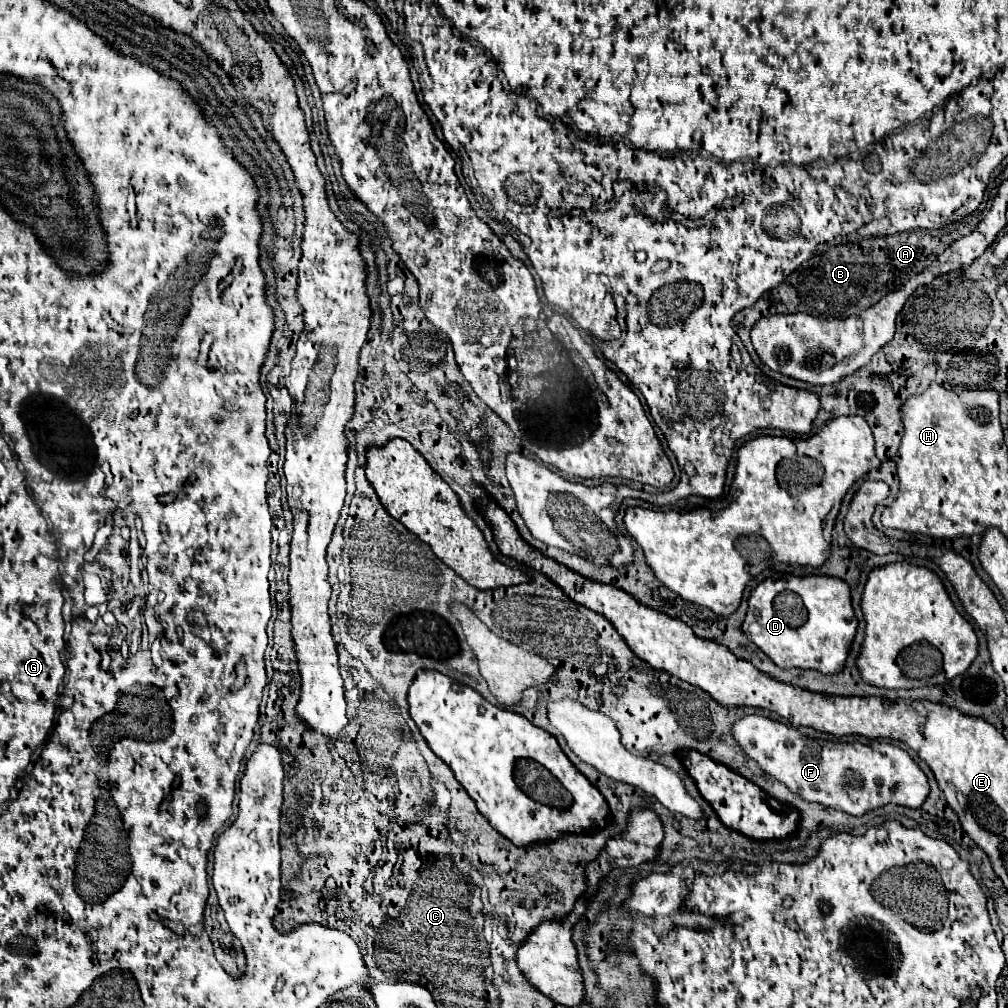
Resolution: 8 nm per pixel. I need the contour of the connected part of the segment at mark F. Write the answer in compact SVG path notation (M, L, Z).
M748 714L736 720L732 724L732 736L766 774L786 784L790 792L808 802L820 802L852 816L864 816L866 812L890 802L920 808L930 792L926 774L910 754L888 742L874 740L868 744L850 744L828 740L822 744L802 736L792 726L758 714Z

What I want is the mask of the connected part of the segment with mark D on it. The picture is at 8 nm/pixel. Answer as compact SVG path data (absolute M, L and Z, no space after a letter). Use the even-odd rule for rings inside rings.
M784 574L782 578L774 580L774 578L766 578L764 582L760 582L752 594L750 594L750 600L748 600L748 612L746 612L746 618L744 618L744 634L780 668L812 668L812 670L818 670L818 672L838 672L842 670L842 664L846 660L846 654L848 654L848 648L854 640L854 634L856 634L856 618L854 618L854 610L852 610L852 604L850 604L850 588L848 584L842 580L842 578L834 578L834 576L792 576L792 574Z

